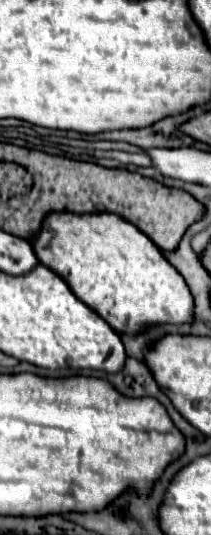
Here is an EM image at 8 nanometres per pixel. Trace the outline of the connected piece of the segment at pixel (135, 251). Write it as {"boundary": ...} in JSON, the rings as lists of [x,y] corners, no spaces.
{"boundary":[[[56,213],[46,217],[40,233],[40,263],[58,273],[74,295],[120,335],[136,337],[146,327],[162,323],[194,323],[194,297],[182,275],[144,233],[122,217],[108,213],[86,217]]]}

